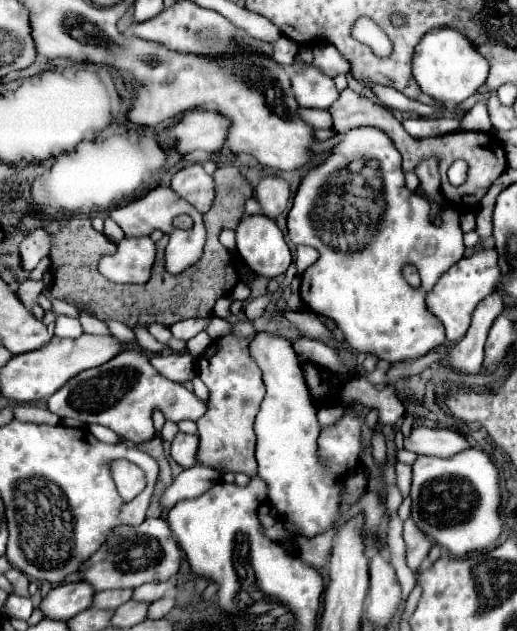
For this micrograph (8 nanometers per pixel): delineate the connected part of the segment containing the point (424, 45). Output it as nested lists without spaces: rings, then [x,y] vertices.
[[[438,29],[430,31],[422,37],[422,41],[414,49],[412,57],[412,75],[418,87],[438,103],[458,105],[484,85],[488,77],[488,61],[474,49],[474,45],[458,31]]]

